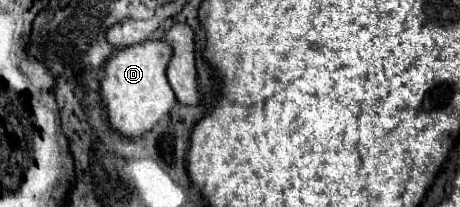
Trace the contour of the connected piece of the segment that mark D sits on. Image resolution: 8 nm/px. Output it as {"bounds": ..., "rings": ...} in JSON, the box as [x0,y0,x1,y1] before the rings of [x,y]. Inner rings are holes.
{"bounds":[101,40,177,138],"rings":[[[145,40],[137,46],[117,50],[105,64],[101,78],[101,96],[107,104],[111,126],[125,138],[149,132],[163,116],[171,112],[177,98],[167,82],[167,64],[171,60],[171,44],[165,40]]]}

